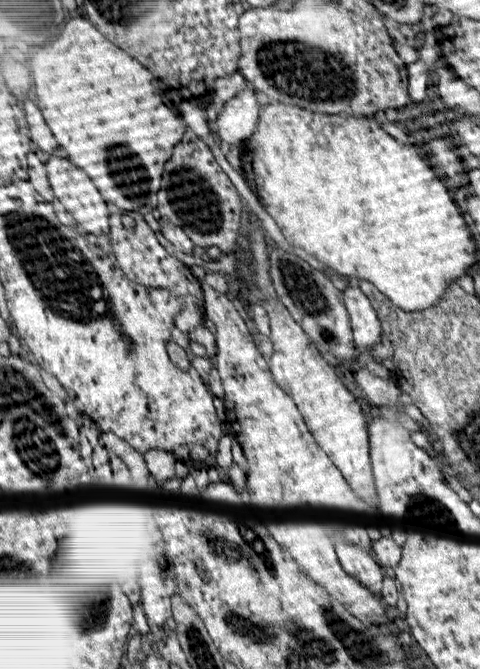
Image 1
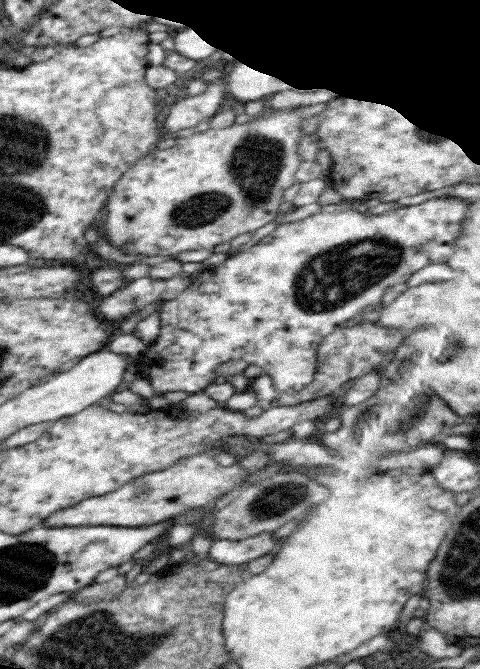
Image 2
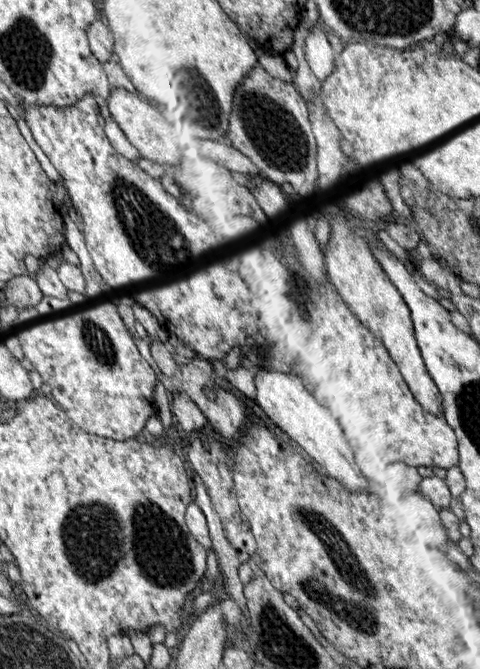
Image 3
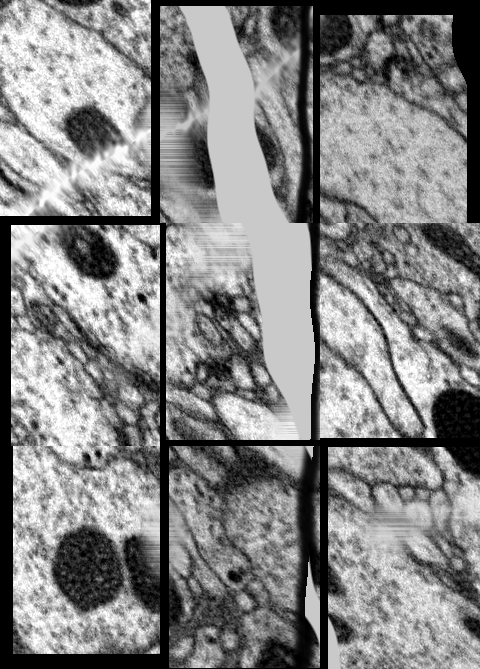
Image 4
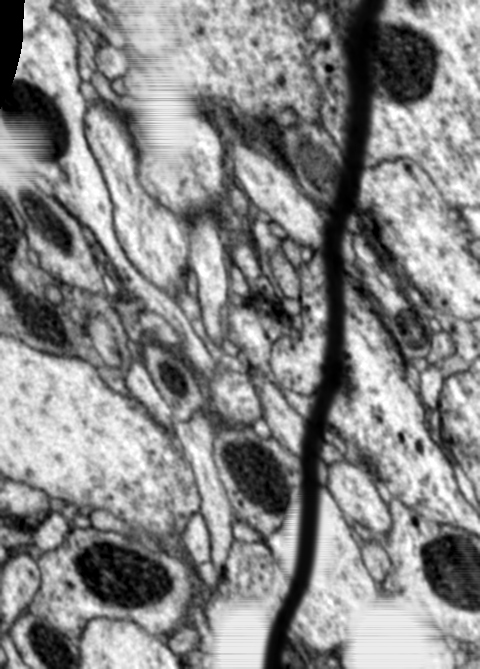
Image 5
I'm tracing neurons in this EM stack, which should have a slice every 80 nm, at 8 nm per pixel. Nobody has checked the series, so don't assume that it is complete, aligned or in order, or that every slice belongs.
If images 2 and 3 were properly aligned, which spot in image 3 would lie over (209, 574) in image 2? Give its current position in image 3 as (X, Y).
(437, 221)

